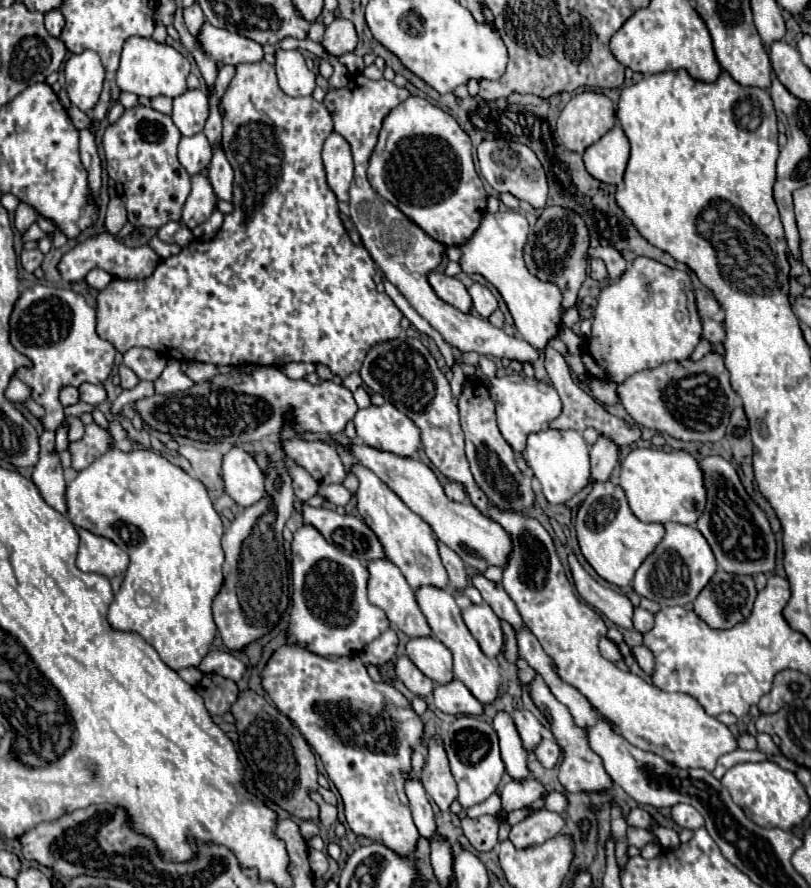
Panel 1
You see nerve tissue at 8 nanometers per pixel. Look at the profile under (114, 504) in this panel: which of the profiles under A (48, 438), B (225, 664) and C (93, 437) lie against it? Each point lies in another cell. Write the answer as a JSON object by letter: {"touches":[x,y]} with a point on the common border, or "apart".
{"A":{"touches":[64,497]},"B":{"touches":[204,656]},"C":{"touches":[93,461]}}

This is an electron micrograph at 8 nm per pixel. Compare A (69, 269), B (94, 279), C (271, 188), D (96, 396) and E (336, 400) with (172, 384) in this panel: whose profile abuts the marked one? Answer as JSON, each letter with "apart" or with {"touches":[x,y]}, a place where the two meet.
{"A":"apart","B":"apart","C":{"touches":[175,359]},"D":"apart","E":{"touches":[175,391]}}

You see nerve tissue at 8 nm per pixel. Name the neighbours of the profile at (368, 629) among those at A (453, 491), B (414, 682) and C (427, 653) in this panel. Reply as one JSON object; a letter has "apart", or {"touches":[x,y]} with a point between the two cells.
{"A":"apart","B":"apart","C":"apart"}

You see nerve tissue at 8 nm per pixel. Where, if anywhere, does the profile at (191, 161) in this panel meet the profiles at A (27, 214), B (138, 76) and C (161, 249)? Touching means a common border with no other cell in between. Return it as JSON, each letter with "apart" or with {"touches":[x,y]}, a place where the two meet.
{"A":"apart","B":"apart","C":"apart"}

